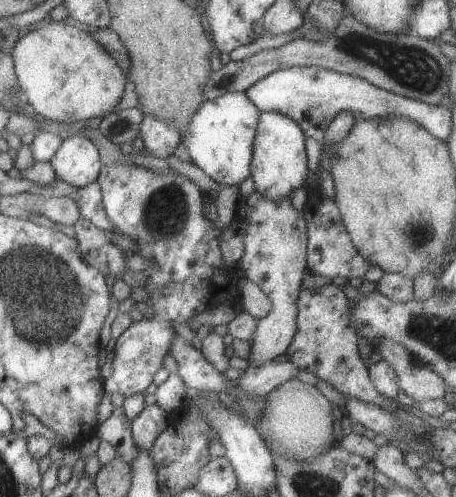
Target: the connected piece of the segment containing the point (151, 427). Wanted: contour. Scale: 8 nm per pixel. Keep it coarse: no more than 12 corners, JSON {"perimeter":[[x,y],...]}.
{"perimeter":[[156,404],[131,422],[136,446],[150,450],[168,415]]}

